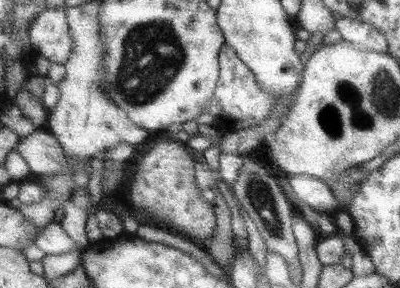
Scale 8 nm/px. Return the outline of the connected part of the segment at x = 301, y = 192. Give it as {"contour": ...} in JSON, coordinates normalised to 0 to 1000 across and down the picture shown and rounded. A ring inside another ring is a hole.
{"contour":[[[723,608],[720,632],[740,681],[788,733],[823,736],[843,722],[843,694],[830,656],[798,618],[775,608]]]}

